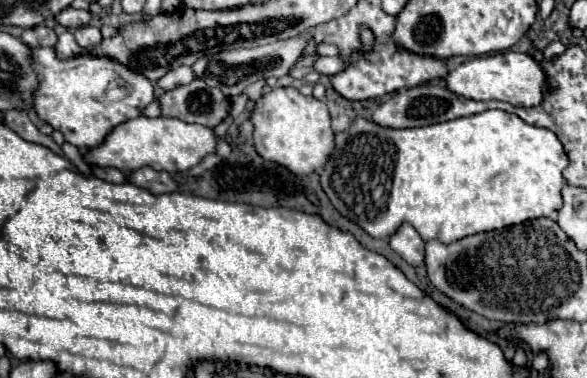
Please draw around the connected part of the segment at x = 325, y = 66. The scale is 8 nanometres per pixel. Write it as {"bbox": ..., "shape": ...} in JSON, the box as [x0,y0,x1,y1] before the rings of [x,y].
{"bbox":[312,56,346,76],"shape":[[[320,56],[320,58],[314,62],[312,68],[314,68],[318,74],[326,74],[326,76],[330,76],[330,74],[340,72],[344,66],[346,66],[346,64],[340,60],[340,56],[332,56],[332,58],[328,58],[328,56]]]}

